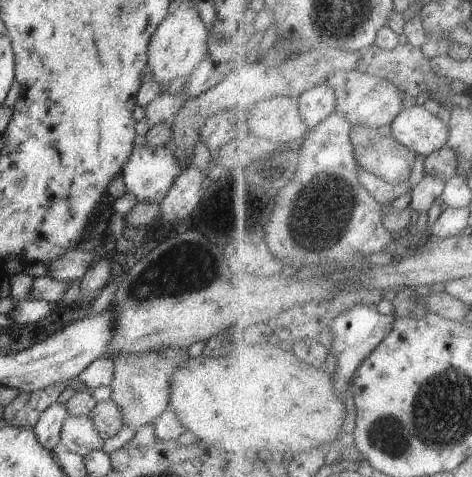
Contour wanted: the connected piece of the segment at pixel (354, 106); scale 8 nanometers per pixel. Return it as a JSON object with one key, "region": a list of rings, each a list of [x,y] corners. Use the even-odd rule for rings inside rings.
{"region":[[[358,69],[338,70],[331,75],[328,84],[335,88],[338,97],[338,112],[345,115],[354,125],[361,127],[378,127],[393,125],[394,121],[405,109],[406,95],[401,88],[390,79],[371,75]]]}

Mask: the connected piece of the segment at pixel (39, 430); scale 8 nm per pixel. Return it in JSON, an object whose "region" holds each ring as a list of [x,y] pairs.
{"region":[[[56,402],[51,404],[40,415],[38,422],[34,425],[33,431],[36,438],[46,449],[55,455],[61,449],[61,428],[64,422],[67,421],[68,416],[69,414],[65,405]]]}

